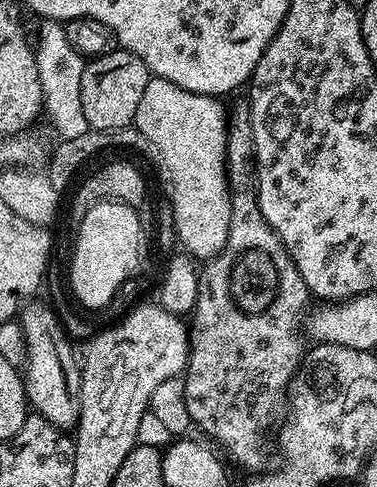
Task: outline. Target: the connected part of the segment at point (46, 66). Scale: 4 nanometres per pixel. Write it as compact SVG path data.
M46 19L41 24L34 58L40 75L42 107L45 116L50 116L50 123L61 140L77 139L80 135L91 132L88 119L84 119L84 111L80 107L80 75L84 75L86 61L78 54L76 47L68 43L65 28L59 22Z

